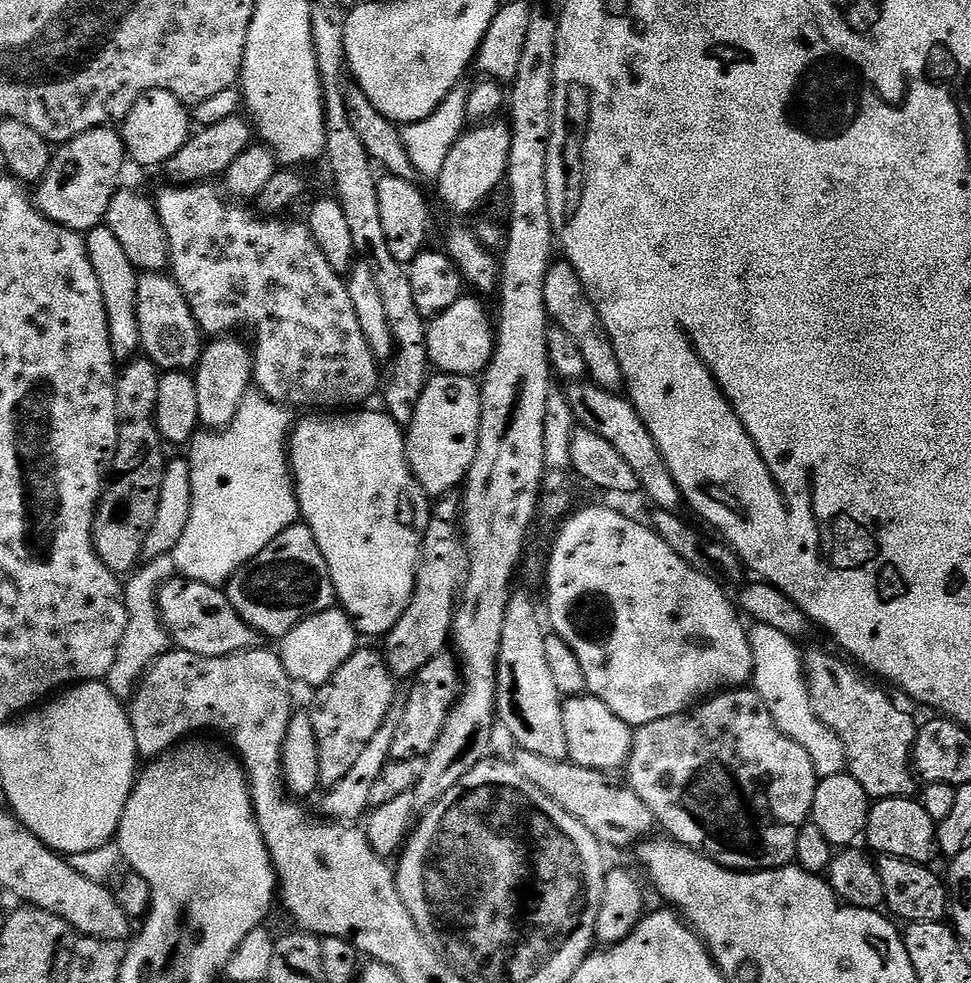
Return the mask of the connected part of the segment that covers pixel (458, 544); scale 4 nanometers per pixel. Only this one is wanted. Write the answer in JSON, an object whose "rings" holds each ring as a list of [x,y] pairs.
{"rings":[[[456,494],[439,497],[431,509],[431,519],[420,541],[416,588],[402,618],[398,618],[396,625],[382,640],[382,644],[388,647],[386,663],[393,677],[415,677],[417,672],[421,672],[433,658],[449,647],[458,589],[462,584],[462,564],[456,561],[462,556],[462,533],[457,524],[459,515],[460,496]]]}

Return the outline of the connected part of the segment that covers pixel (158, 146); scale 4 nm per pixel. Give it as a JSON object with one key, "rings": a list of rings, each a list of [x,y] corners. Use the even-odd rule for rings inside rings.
{"rings":[[[150,90],[134,102],[130,114],[122,122],[122,135],[124,138],[124,151],[136,164],[141,164],[144,168],[156,168],[167,165],[178,150],[188,140],[190,127],[188,128],[188,118],[190,122],[190,112],[185,104],[174,94],[166,90]]]}

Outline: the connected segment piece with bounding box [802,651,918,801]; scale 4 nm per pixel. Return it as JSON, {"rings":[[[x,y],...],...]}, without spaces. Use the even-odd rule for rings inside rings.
{"rings":[[[805,651],[802,663],[804,680],[808,683],[808,697],[812,703],[812,713],[830,731],[836,733],[836,737],[842,742],[848,775],[855,778],[858,786],[862,786],[862,790],[866,790],[866,794],[873,801],[889,800],[895,796],[911,797],[918,788],[918,780],[912,766],[912,743],[916,741],[917,721],[912,721],[911,714],[903,712],[882,689],[860,680],[859,674],[861,673],[855,667],[847,668],[838,657],[831,656],[828,652]]]}

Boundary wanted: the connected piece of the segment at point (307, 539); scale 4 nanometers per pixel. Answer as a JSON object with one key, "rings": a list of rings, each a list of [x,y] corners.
{"rings":[[[303,522],[278,534],[262,554],[239,568],[226,585],[226,595],[238,615],[264,638],[282,638],[299,620],[324,612],[337,603],[326,558],[322,558],[314,534]]]}

